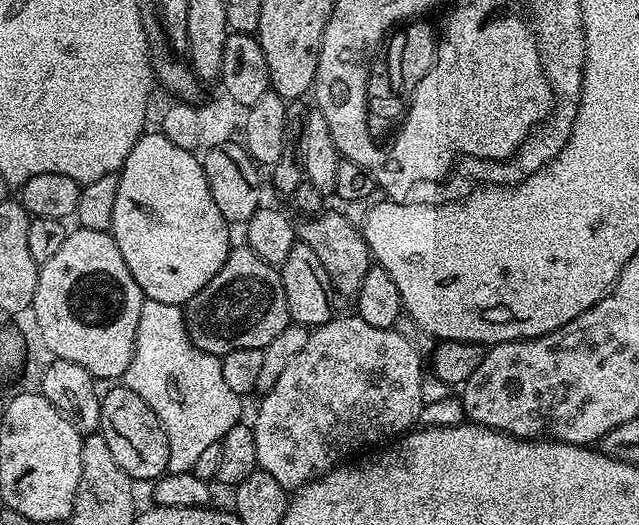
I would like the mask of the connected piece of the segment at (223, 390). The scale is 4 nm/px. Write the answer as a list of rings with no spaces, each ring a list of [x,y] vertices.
[[[145,299],[142,305],[142,317],[138,317],[138,333],[136,344],[130,365],[122,376],[123,386],[129,387],[158,417],[162,429],[166,433],[166,441],[170,445],[170,459],[168,461],[167,474],[186,473],[192,470],[194,461],[210,445],[219,443],[235,423],[241,422],[240,403],[241,396],[226,385],[222,378],[221,356],[213,355],[208,359],[210,353],[199,351],[190,341],[188,330],[184,324],[184,312],[175,303],[159,303],[153,299]]]

